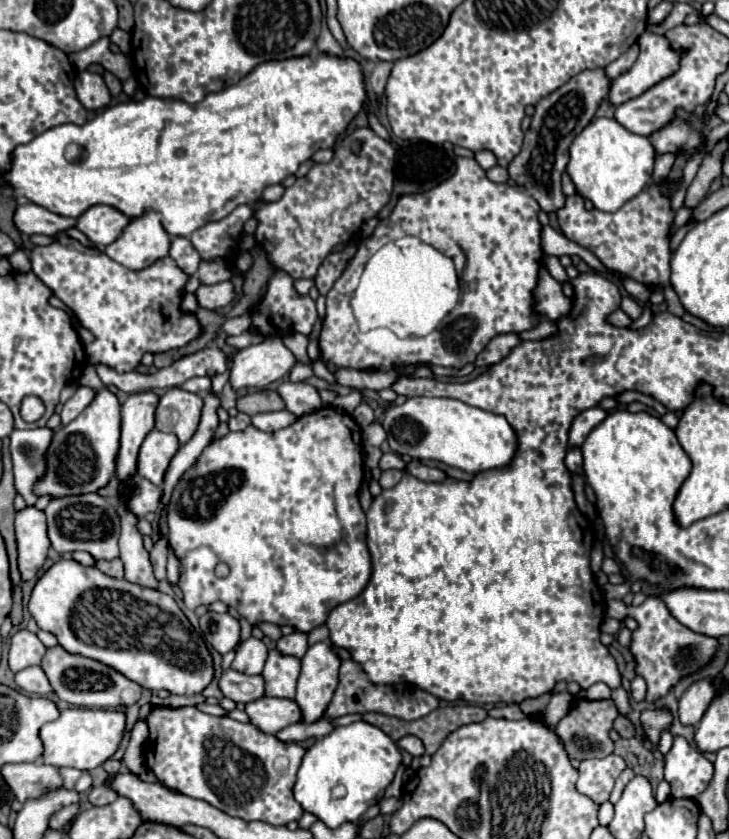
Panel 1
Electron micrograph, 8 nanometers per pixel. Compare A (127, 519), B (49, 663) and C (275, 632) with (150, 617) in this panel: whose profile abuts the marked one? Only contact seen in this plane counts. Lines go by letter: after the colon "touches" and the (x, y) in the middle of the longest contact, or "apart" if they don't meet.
A: touches (139, 584)
B: touches (103, 664)
C: apart

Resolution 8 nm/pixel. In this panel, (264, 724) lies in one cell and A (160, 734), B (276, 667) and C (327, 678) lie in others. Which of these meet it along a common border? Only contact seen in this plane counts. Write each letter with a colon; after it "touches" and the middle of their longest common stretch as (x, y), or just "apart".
A: touches (259, 730)
B: touches (279, 697)
C: touches (298, 710)

